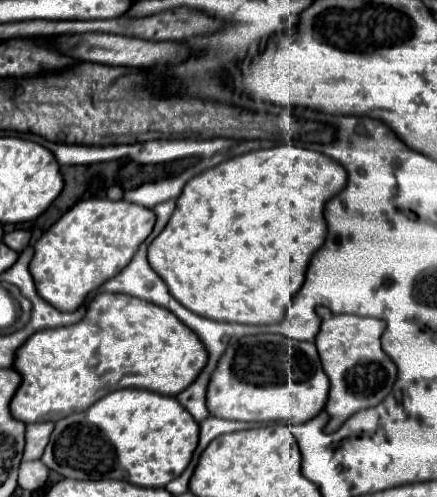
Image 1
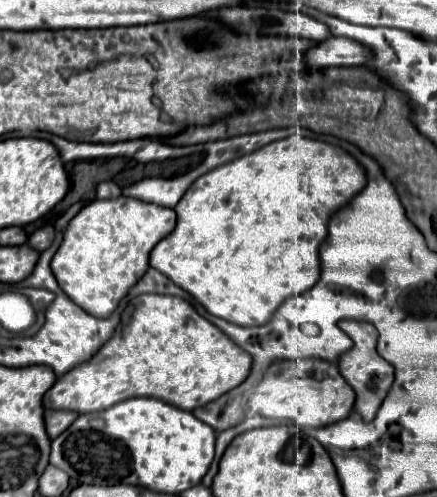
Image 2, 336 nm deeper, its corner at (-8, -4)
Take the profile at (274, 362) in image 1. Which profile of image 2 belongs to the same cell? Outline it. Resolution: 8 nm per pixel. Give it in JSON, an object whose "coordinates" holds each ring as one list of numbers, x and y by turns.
{"coordinates":[[311,357,311,359,297,359,297,361,279,361,279,359,273,361,265,369,261,383,249,391,247,407,249,407,249,413,257,413,261,417,279,419,279,421,293,421,299,427,323,427,323,425,331,425,335,421,345,419,353,411,353,403,355,403,355,393,347,385,347,381,341,377,337,365]]}

